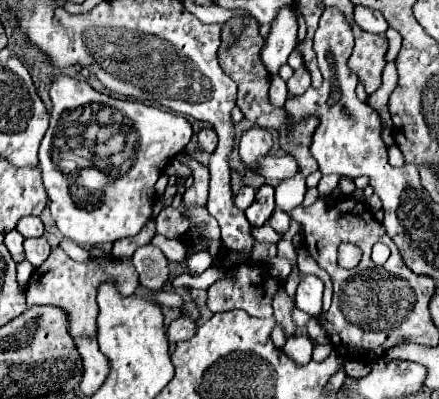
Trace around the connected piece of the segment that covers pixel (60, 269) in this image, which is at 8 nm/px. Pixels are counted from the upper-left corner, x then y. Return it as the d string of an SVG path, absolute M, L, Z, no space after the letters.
M51 248L49 258L35 268L27 288L25 288L25 296L27 296L27 306L57 306L61 310L65 310L67 318L69 318L69 334L73 338L79 336L95 336L97 334L97 288L99 284L103 284L105 280L111 280L119 292L123 296L131 296L135 292L135 288L139 286L137 282L137 272L131 264L131 258L119 258L119 262L107 262L107 264L99 264L93 262L93 268L87 268L85 262L75 262L71 260L61 248Z

